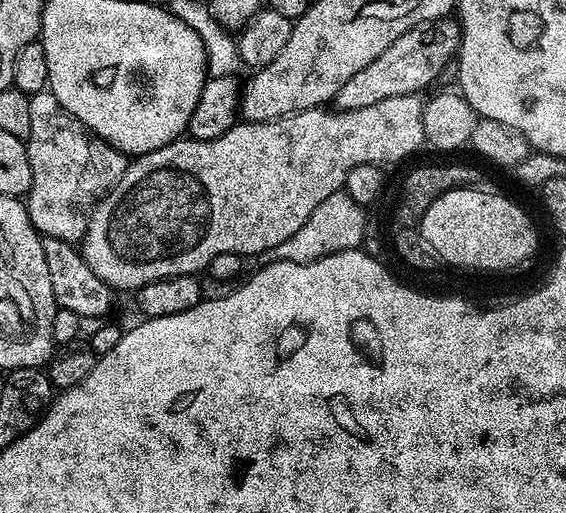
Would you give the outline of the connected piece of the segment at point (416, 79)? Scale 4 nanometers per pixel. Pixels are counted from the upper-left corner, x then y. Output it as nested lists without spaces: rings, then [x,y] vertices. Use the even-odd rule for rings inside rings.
[[[455,18],[439,20],[435,23],[420,23],[411,27],[382,57],[370,61],[362,73],[354,73],[346,85],[336,94],[334,103],[339,110],[366,109],[386,97],[402,97],[423,92],[423,87],[433,86],[437,82],[443,67],[454,59],[460,50],[460,24]]]

